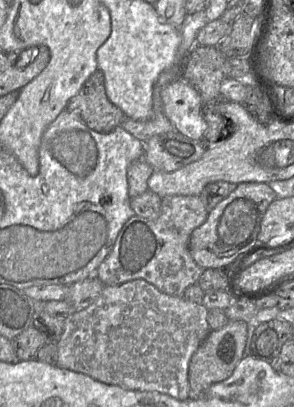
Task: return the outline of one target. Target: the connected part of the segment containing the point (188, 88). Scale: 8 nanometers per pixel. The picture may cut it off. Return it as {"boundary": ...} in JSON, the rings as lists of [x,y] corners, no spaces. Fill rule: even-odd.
{"boundary":[[[180,75],[161,89],[163,112],[182,135],[200,140],[208,125],[203,116],[204,104],[200,94]]]}

